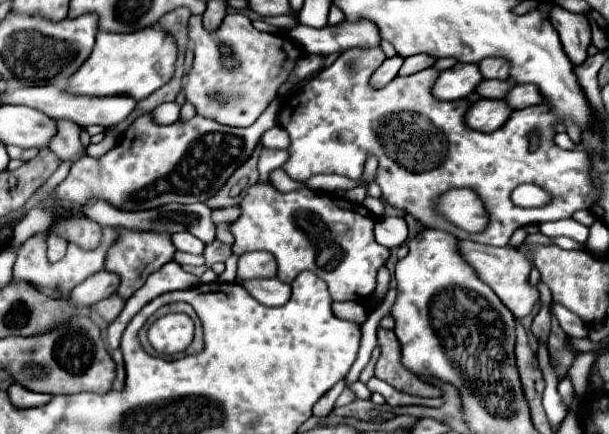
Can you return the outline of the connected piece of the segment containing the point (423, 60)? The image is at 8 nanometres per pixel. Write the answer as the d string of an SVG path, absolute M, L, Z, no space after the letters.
M411 55L411 57L405 57L403 67L399 69L399 75L413 75L417 71L423 71L423 69L431 67L433 61L435 61L435 57L429 57L429 55Z

